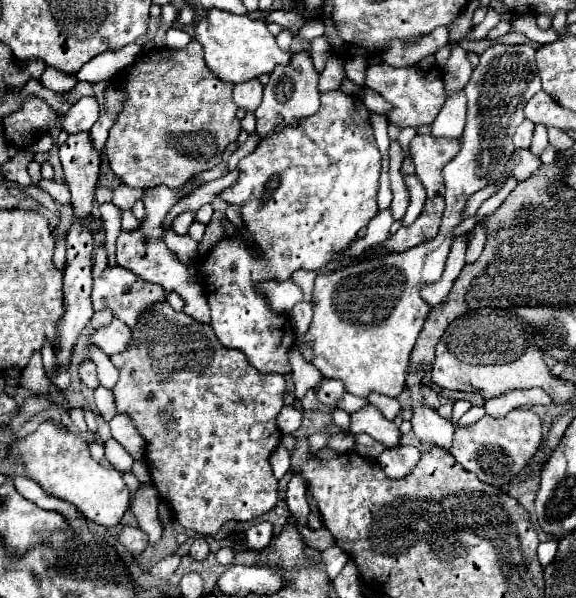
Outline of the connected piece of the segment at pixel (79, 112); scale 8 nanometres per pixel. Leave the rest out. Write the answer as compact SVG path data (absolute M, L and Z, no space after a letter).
M95 97L79 99L59 121L59 129L67 131L69 135L77 135L89 131L99 117L99 103Z

